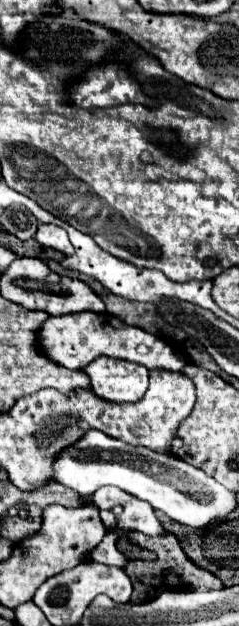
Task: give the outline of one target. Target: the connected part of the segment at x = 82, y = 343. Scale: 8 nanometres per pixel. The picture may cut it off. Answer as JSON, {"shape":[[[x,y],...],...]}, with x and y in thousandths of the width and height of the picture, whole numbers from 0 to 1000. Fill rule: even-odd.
{"shape":[[[314,498],[297,505],[213,505],[180,524],[163,546],[180,550],[197,569],[230,575],[238,581],[331,591],[356,588],[372,578],[389,578],[406,569],[473,569],[515,572],[540,578],[573,578],[623,591],[682,588],[682,591],[757,591],[774,585],[774,572],[707,553],[690,543],[674,543],[649,534],[598,530],[590,524],[515,518],[498,508],[431,498]]]}

